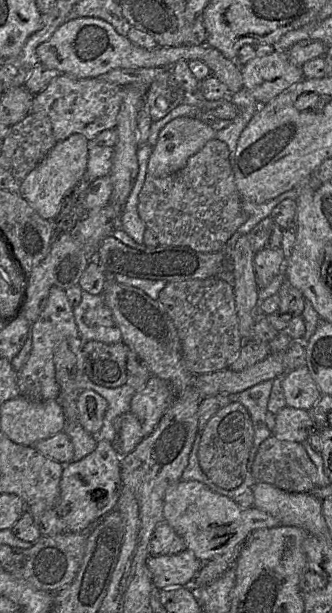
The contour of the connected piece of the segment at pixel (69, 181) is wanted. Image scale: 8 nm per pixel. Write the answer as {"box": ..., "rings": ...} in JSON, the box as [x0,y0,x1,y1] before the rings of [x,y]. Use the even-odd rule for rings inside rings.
{"box":[20,134,88,221],"rings":[[[71,134],[59,141],[46,157],[20,184],[20,195],[40,217],[53,221],[58,215],[64,197],[82,179],[88,164],[88,140],[81,134]]]}

